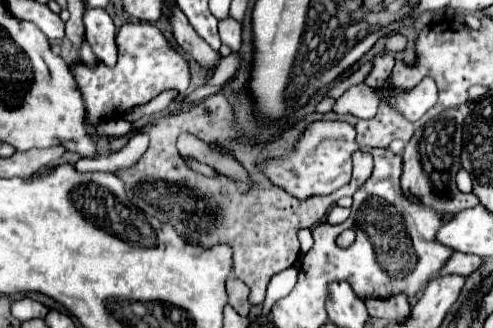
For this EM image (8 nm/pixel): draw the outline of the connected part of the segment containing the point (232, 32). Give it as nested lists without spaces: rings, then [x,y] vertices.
[[[228,16],[218,22],[218,30],[220,30],[222,44],[230,46],[230,50],[236,52],[240,48],[240,24]]]

